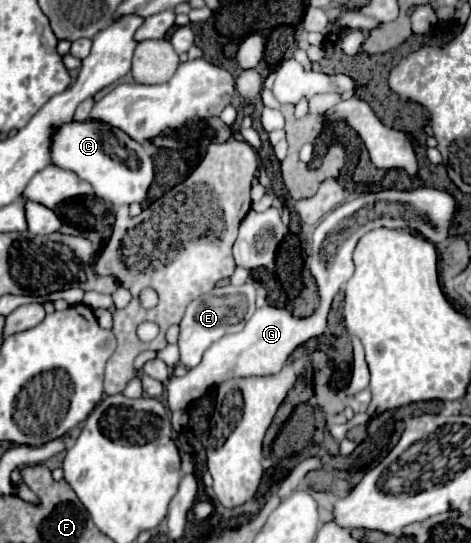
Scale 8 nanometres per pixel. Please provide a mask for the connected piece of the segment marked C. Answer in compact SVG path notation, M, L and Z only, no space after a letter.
M71 122L55 134L51 146L53 164L73 170L81 180L93 186L97 198L103 198L111 204L133 204L143 202L153 182L153 160L143 146L131 142L123 130L111 130L101 122Z

